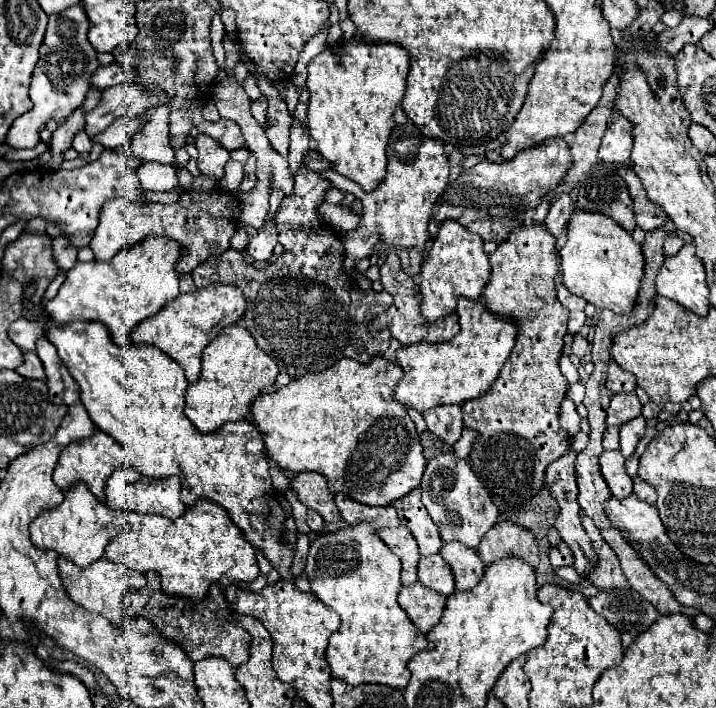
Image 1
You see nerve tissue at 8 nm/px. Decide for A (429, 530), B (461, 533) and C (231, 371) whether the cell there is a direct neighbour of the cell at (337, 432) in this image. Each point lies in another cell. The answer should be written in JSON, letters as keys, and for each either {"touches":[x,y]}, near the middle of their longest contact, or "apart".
{"A":{"touches":[404,495]},"B":{"touches":[422,473]},"C":{"touches":[251,402]}}

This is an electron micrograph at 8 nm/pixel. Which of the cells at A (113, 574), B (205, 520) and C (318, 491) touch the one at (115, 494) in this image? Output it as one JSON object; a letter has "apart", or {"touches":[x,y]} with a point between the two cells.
{"A":"apart","B":{"touches":[157,514]},"C":"apart"}

